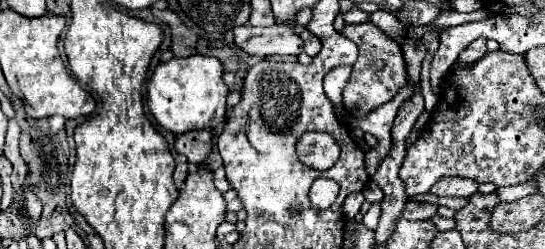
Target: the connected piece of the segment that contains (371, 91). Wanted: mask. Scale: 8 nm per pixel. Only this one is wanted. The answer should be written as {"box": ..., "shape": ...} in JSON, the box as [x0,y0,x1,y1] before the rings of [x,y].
{"box":[341,24,407,118],"shape":[[[345,24],[341,34],[353,40],[359,48],[359,58],[353,64],[351,78],[343,88],[343,102],[353,116],[363,118],[377,106],[389,102],[405,86],[407,76],[405,76],[403,52],[401,46],[383,30],[379,30],[375,24]]]}

